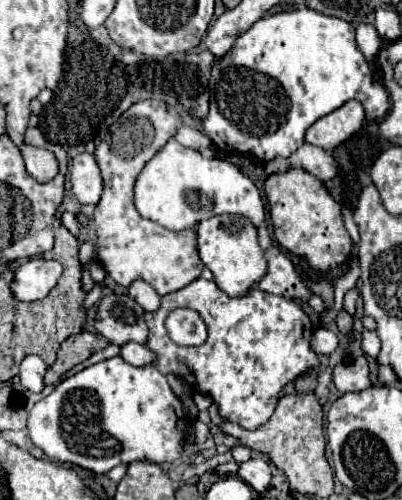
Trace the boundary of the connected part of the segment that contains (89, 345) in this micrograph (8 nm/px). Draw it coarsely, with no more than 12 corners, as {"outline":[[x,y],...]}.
{"outline":[[81,331],[61,343],[45,385],[57,385],[75,365],[105,349],[97,333]]}

